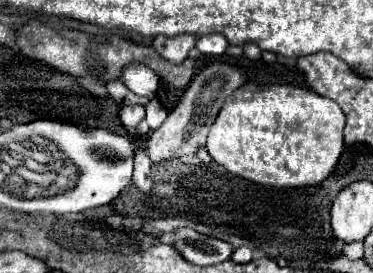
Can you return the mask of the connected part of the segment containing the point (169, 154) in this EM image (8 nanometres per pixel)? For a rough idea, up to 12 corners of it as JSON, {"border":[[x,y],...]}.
{"border":[[206,65],[148,137],[152,163],[196,153],[224,99],[246,83]]}

